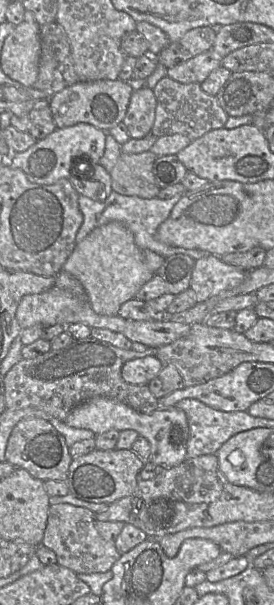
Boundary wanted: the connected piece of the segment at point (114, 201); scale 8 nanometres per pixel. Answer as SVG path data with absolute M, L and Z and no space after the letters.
M112 191L110 195L102 202L94 201L84 195L79 195L79 209L83 215L83 222L79 228L75 242L82 241L92 230L109 222L117 221L127 227L133 234L135 244L141 249L149 249L164 258L177 253L183 253L197 261L200 258L208 256L210 253L201 249L185 249L182 247L169 246L155 239L155 234L161 223L163 223L170 215L174 205L180 200L183 194L176 194L169 199L160 199L158 197L145 199L137 196L121 195Z

